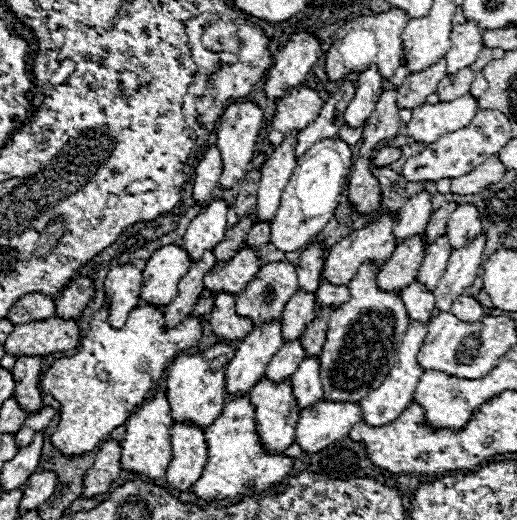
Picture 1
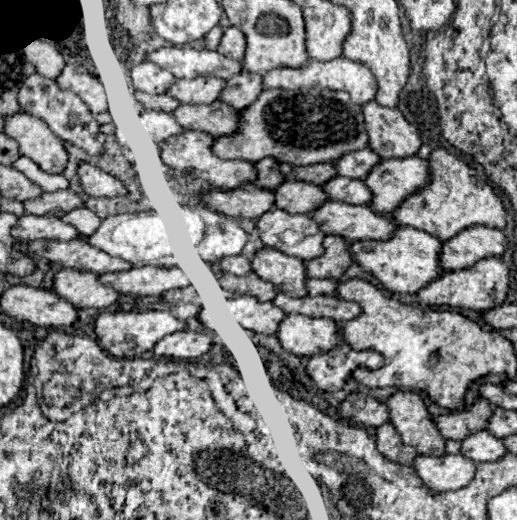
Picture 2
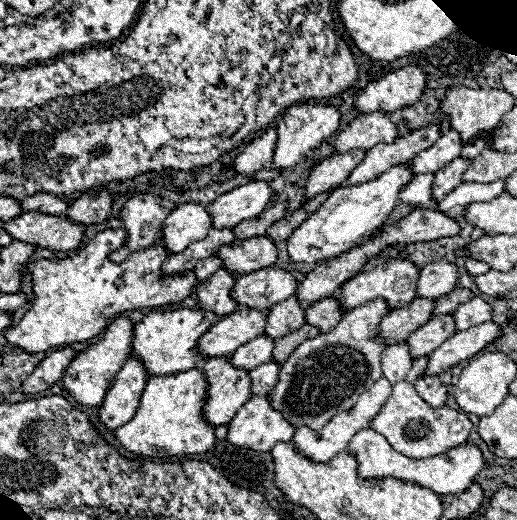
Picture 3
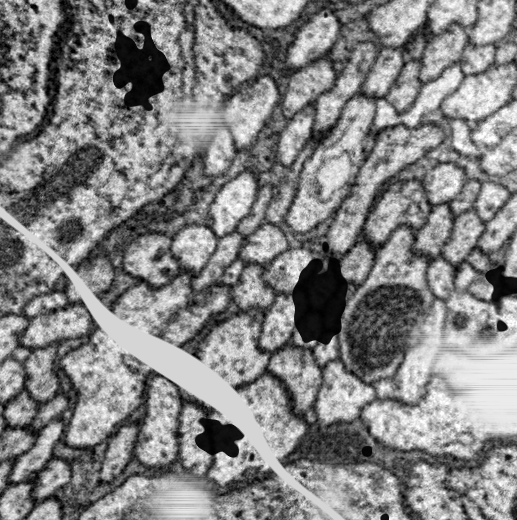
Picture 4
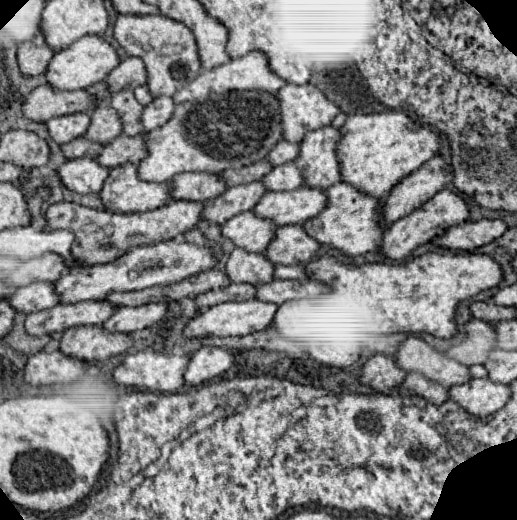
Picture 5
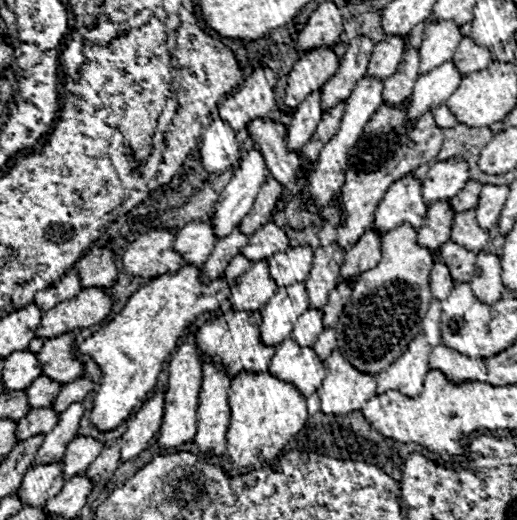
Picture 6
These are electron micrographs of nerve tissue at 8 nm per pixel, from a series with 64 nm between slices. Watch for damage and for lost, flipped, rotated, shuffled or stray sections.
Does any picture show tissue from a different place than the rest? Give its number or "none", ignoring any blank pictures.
none

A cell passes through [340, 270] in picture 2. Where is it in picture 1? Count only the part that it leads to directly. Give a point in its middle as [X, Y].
[224, 319]

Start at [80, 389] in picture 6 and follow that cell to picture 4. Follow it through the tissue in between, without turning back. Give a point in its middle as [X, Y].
[52, 410]

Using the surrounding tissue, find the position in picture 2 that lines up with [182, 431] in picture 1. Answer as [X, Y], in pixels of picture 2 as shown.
[460, 262]

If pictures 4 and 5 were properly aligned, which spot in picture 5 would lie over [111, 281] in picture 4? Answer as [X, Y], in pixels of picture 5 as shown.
[381, 357]

